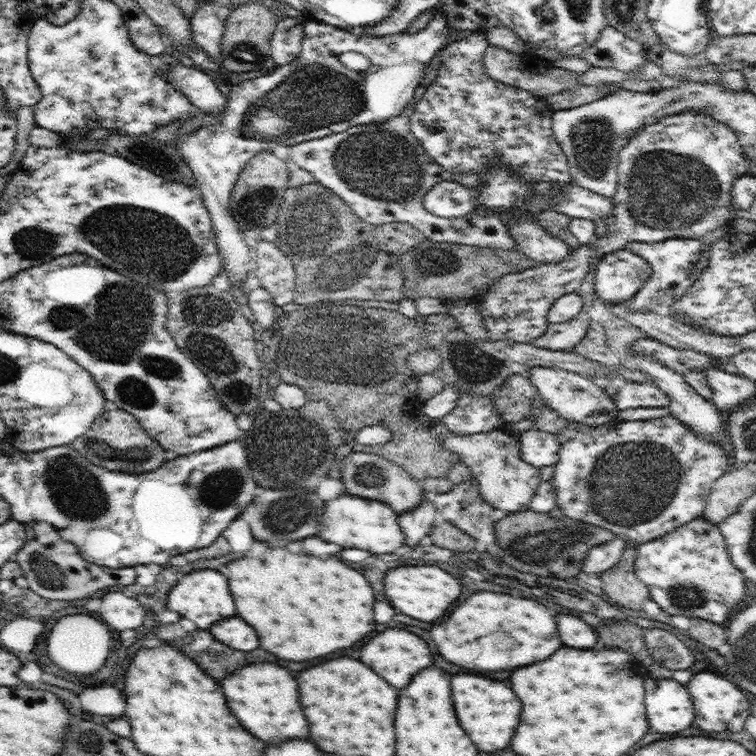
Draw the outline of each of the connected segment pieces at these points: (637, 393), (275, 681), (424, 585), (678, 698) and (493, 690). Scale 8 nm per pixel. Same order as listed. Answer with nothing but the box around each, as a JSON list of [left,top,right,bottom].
[[613,381,669,411],[222,664,308,742],[384,566,462,622],[644,678,694,734],[452,674,522,752]]

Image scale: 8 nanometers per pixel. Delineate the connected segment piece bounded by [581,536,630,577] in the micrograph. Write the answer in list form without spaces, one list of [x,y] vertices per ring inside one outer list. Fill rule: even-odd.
[[[615,536],[614,540],[606,544],[591,547],[583,560],[581,572],[597,574],[601,577],[605,570],[614,568],[614,565],[620,560],[622,553],[629,545],[624,539]]]

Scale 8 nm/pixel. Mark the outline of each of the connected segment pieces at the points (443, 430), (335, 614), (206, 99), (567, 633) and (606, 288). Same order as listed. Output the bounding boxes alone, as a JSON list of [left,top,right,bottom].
[[427,419,543,513],[226,548,374,662],[165,62,227,116],[556,614,598,648],[595,247,653,304]]

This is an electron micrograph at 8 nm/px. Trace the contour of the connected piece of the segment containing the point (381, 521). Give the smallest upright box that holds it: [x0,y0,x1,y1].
[318,491,406,554]

